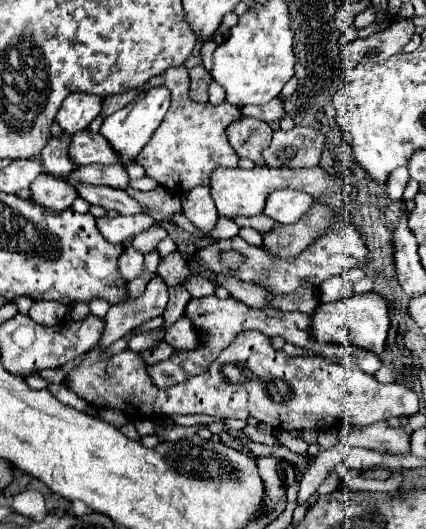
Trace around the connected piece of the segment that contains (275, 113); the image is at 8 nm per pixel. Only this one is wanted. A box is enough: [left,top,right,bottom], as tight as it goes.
[241,98,285,124]

